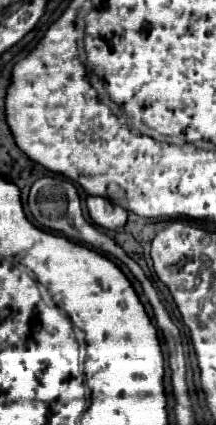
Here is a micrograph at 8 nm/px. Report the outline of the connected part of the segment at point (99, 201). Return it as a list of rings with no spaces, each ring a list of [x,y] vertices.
[[[87,196],[87,210],[91,220],[105,230],[123,228],[127,222],[127,212],[121,210],[121,206],[113,206],[107,198],[101,196]]]

